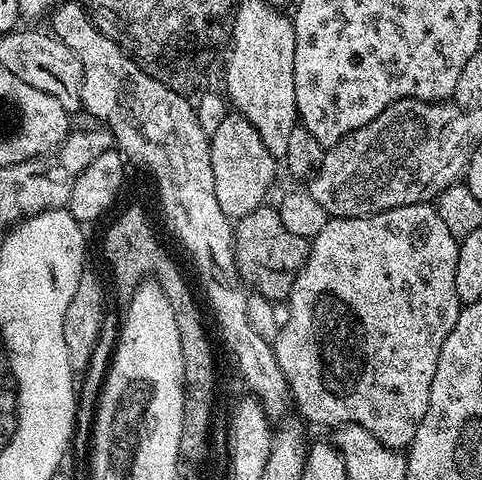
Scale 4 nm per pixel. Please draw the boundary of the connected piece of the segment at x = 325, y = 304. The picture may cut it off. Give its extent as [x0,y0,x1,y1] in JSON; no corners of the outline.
[272,202,463,452]

